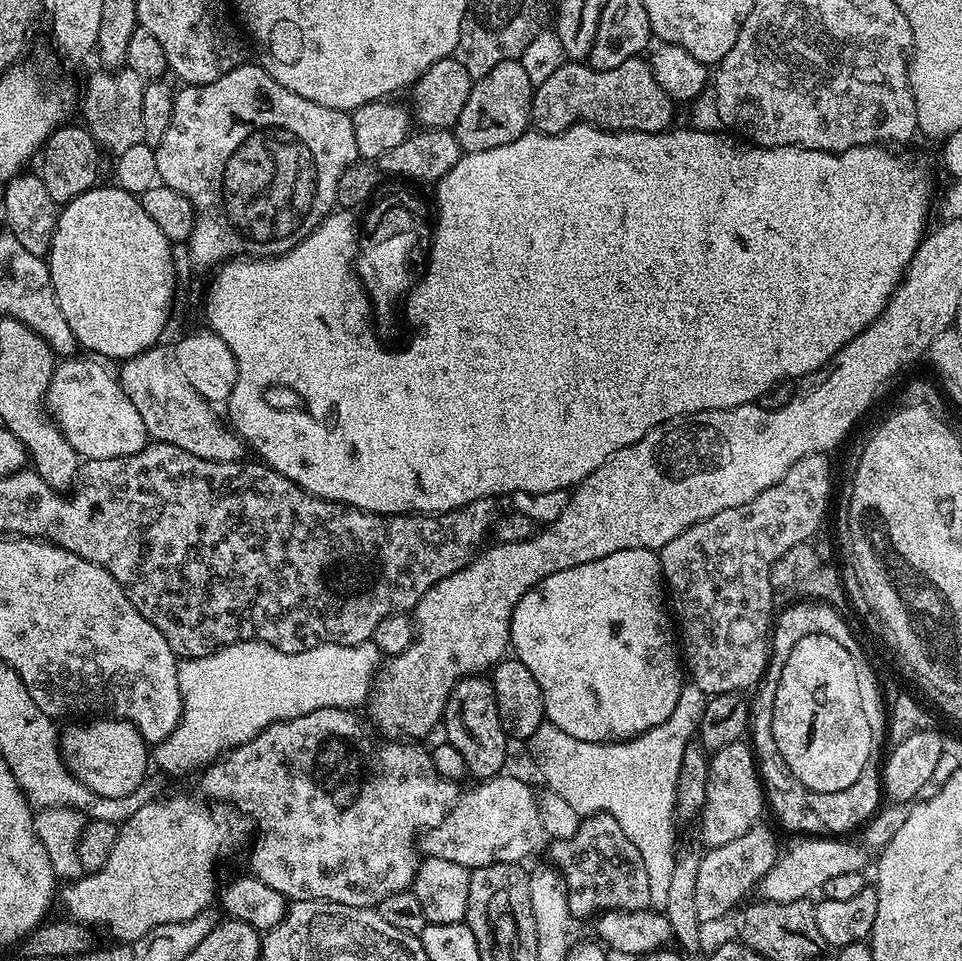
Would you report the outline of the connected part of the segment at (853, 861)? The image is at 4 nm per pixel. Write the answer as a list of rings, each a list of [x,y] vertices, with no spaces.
[[[828,834],[800,838],[788,853],[777,855],[776,864],[758,881],[758,892],[770,902],[798,902],[819,893],[824,883],[838,874],[854,874],[867,869],[869,853],[859,843],[851,844],[848,838],[833,838]]]

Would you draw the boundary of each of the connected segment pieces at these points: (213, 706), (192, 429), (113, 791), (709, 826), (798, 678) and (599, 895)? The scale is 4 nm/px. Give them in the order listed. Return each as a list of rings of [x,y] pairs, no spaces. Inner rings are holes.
[[[239,640],[236,644],[226,644],[223,648],[216,649],[216,651],[208,656],[194,656],[181,659],[178,664],[178,690],[182,698],[182,714],[180,715],[180,721],[176,729],[164,740],[162,751],[168,756],[180,756],[182,767],[200,770],[211,764],[213,760],[220,759],[221,755],[230,749],[250,742],[259,732],[266,730],[271,724],[277,724],[283,720],[293,720],[302,714],[310,714],[314,710],[322,710],[323,708],[355,709],[357,707],[355,704],[363,705],[367,701],[376,679],[376,673],[381,667],[381,664],[382,657],[378,646],[371,642],[367,644],[323,644],[317,648],[299,652],[298,654],[286,654],[274,646],[263,644],[260,640]]]
[[[163,346],[148,348],[123,361],[119,368],[120,386],[130,402],[134,402],[134,410],[142,414],[142,422],[153,441],[178,446],[178,450],[186,450],[186,454],[214,462],[240,462],[245,459],[244,441],[221,417],[221,421],[216,417],[217,409],[190,386],[184,377],[185,369],[179,363],[176,365],[175,358]]]
[[[111,718],[93,719],[93,724],[76,724],[59,733],[60,756],[64,764],[94,794],[120,800],[134,792],[149,775],[149,744],[133,724]]]
[[[747,743],[722,746],[722,750],[711,753],[708,762],[708,781],[706,782],[706,798],[704,809],[700,811],[698,825],[700,824],[700,836],[705,840],[708,848],[717,848],[726,842],[734,842],[734,838],[742,838],[746,830],[757,827],[756,820],[766,812],[766,797],[762,787],[762,781],[758,775],[756,757]]]
[[[808,632],[806,638],[797,642],[794,650],[790,650],[790,658],[786,658],[782,666],[778,695],[774,697],[774,742],[778,742],[778,750],[794,778],[798,778],[809,792],[846,790],[846,786],[853,784],[858,774],[862,774],[862,770],[873,759],[870,727],[858,691],[859,670],[858,660],[839,642],[834,642],[834,638],[821,632]]]
[[[595,812],[581,819],[578,830],[569,840],[552,840],[551,859],[560,869],[568,891],[568,905],[573,918],[587,912],[642,910],[649,907],[649,881],[642,866],[642,854],[626,838],[622,826],[608,812]]]

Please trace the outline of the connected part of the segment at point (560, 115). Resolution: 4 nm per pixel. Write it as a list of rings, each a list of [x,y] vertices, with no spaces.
[[[635,56],[614,70],[594,70],[586,62],[565,62],[546,82],[535,85],[532,94],[531,127],[537,132],[553,136],[565,132],[575,124],[591,124],[594,128],[607,128],[610,132],[666,132],[673,127],[672,108],[674,101],[658,86],[654,78],[651,63],[647,59]]]

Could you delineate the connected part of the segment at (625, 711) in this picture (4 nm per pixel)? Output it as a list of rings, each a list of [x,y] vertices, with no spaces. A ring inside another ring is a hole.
[[[651,548],[618,550],[614,554],[606,554],[606,558],[598,558],[594,562],[586,562],[582,566],[570,566],[570,570],[558,570],[558,574],[550,574],[539,580],[520,599],[518,606],[512,608],[512,638],[510,644],[514,649],[515,659],[521,660],[526,666],[526,670],[530,670],[530,674],[534,674],[534,682],[538,682],[538,686],[542,690],[544,715],[547,723],[553,724],[555,728],[570,734],[574,738],[582,738],[582,742],[607,744],[609,742],[631,740],[633,736],[638,736],[641,732],[666,722],[666,718],[670,718],[670,710],[674,710],[674,702],[678,702],[680,689],[686,683],[686,676],[682,671],[682,656],[678,651],[678,636],[674,631],[669,609],[666,607],[666,588],[662,583],[660,558]]]

